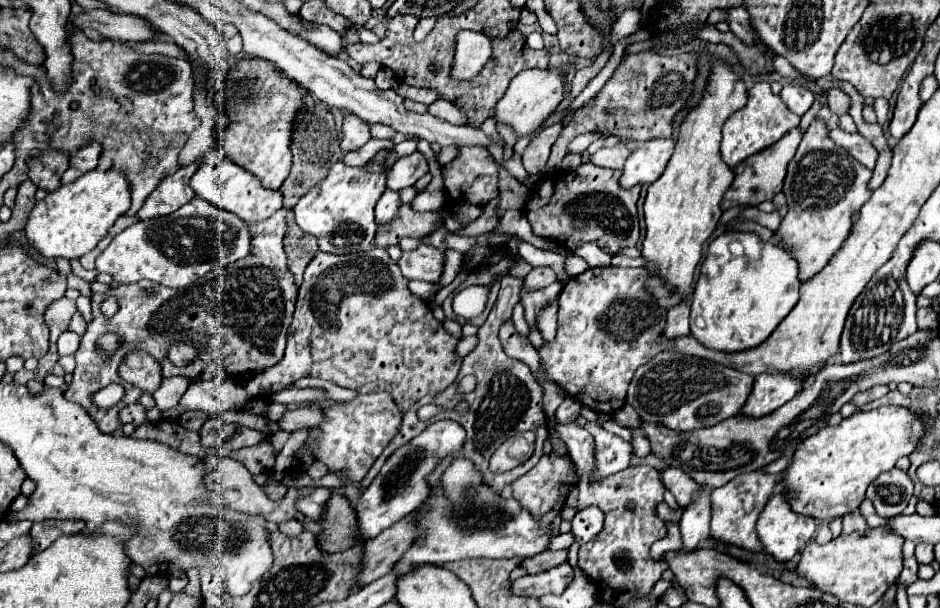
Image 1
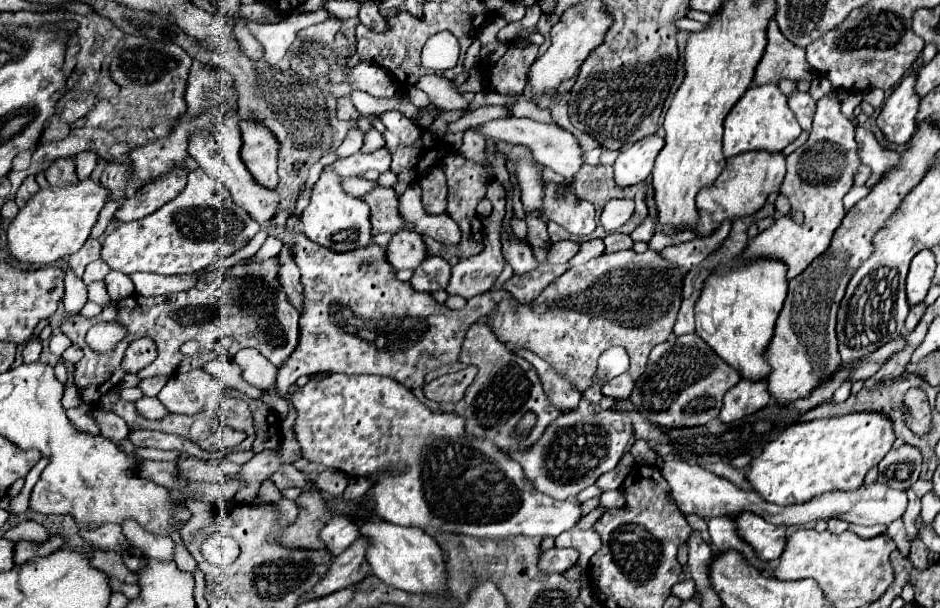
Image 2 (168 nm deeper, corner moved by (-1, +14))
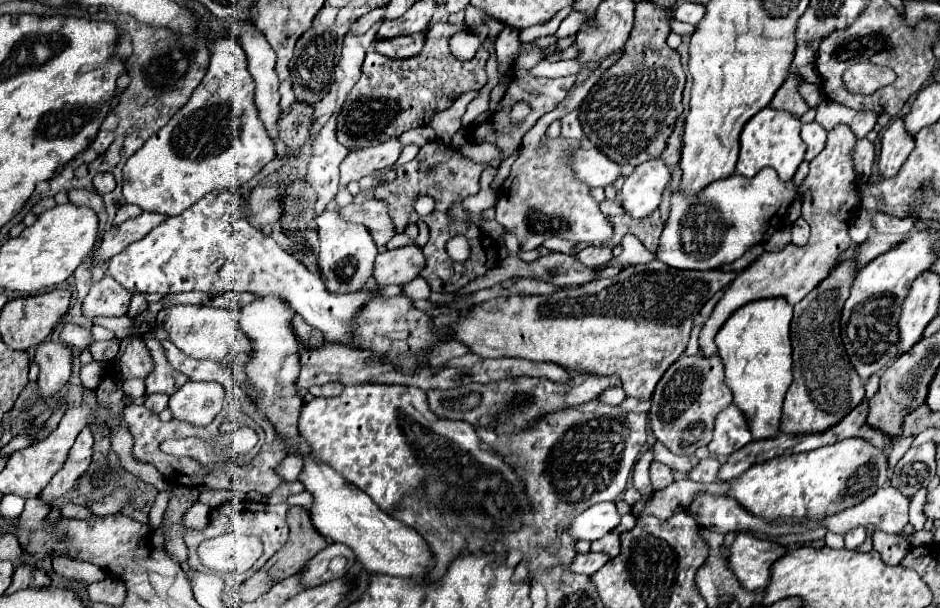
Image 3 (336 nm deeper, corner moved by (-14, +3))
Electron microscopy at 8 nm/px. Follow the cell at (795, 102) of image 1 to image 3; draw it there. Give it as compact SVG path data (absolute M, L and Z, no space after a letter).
M806 123L802 125L802 139L806 143L806 161L812 161L822 149L824 149L824 143L826 143L826 131L816 123Z

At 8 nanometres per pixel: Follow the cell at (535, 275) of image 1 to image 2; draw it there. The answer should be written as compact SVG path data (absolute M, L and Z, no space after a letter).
M563 240L563 242L555 242L549 252L547 252L547 258L545 262L547 264L565 264L569 258L573 258L579 250L579 244L577 242L571 242L571 240Z

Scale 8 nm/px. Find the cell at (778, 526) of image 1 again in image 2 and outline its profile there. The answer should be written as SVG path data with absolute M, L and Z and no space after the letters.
M743 512L737 518L739 536L755 548L759 558L777 560L787 544L787 526L773 526L755 512Z

